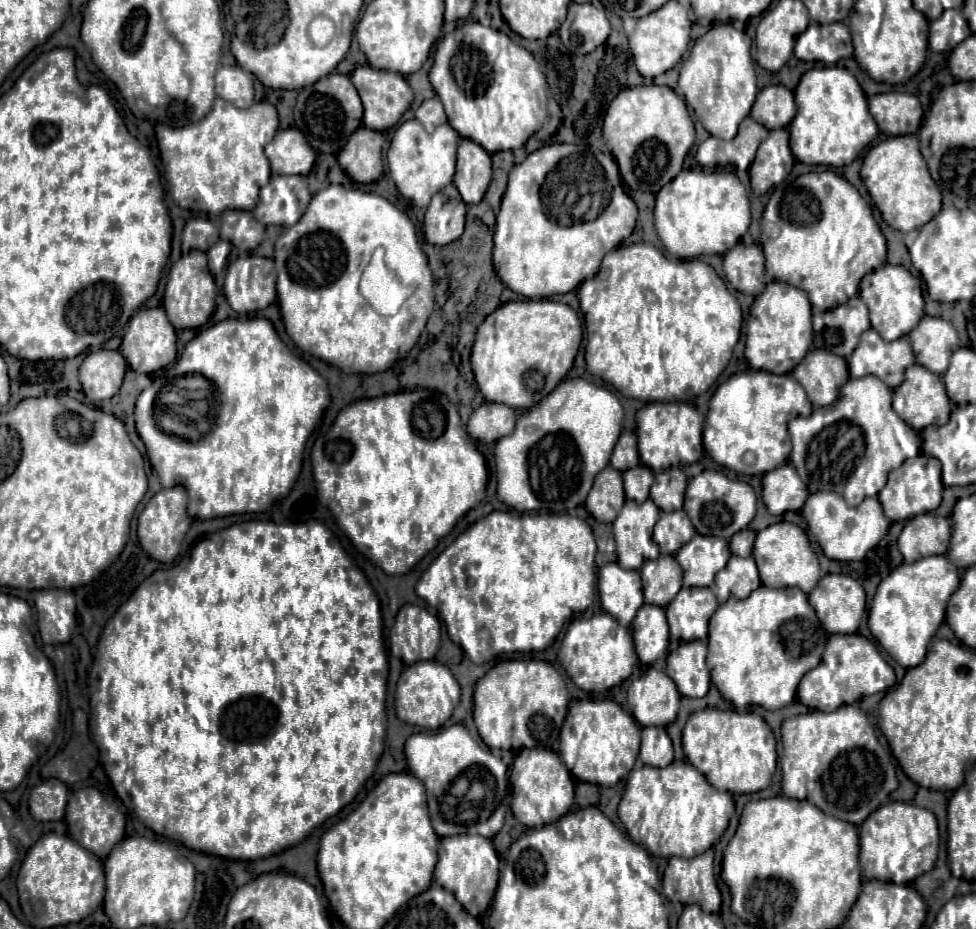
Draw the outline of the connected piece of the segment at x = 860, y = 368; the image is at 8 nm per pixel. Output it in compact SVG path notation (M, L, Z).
M872 328L860 336L858 348L848 360L852 378L874 374L890 388L902 384L904 370L912 364L914 352L906 336L894 342L884 342Z

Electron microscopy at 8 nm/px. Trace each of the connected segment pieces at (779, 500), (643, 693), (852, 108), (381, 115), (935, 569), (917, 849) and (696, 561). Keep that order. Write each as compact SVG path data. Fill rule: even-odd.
M792 464L766 472L762 488L762 500L770 514L784 514L790 510L798 512L808 496L808 488L800 480L798 472L794 472Z
M648 668L628 688L628 708L642 726L666 726L676 718L680 692L666 672Z
M825 66L808 70L794 90L798 112L790 122L790 148L796 161L824 166L852 164L860 152L867 148L876 136L878 126L868 112L866 94L860 84L844 67Z
M366 64L366 66L358 66L350 78L352 78L352 84L356 86L356 90L362 98L362 104L364 104L364 126L366 128L372 128L372 130L392 128L412 104L414 94L402 74L382 72L378 68L372 68Z
M928 556L914 564L900 564L878 584L874 594L868 612L868 628L872 636L900 666L918 666L926 656L932 636L944 622L948 598L956 592L958 584L958 568L944 556Z
M890 802L876 808L860 826L860 868L864 878L908 884L934 868L938 858L936 816L908 802Z
M696 534L676 552L676 560L684 570L684 586L710 588L716 572L726 566L730 556L732 552L726 540Z

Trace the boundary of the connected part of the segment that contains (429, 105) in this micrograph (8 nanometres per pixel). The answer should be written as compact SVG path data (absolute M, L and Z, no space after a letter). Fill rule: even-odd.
M438 98L422 102L422 106L416 110L416 120L426 128L426 132L434 132L434 128L446 124L446 112L442 108L442 102Z

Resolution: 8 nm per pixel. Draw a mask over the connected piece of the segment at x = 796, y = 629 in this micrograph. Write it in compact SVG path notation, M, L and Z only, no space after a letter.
M760 586L748 598L720 604L714 616L710 618L710 634L708 634L708 668L712 672L712 682L720 690L720 694L730 700L738 710L744 710L752 704L764 706L766 710L778 710L786 704L794 702L796 688L800 678L820 664L826 632L818 626L816 612L808 604L808 596L800 588L766 588Z

